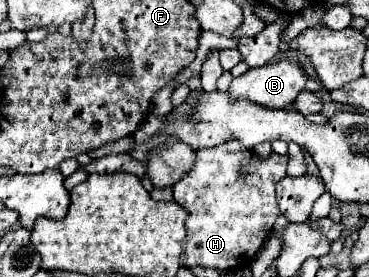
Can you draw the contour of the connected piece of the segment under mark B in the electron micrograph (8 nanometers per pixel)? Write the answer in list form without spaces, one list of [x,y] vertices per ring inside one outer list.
[[[290,61],[266,63],[262,67],[248,69],[240,77],[234,77],[234,81],[232,81],[230,89],[228,89],[228,95],[230,95],[232,101],[246,99],[246,101],[262,105],[266,109],[286,109],[296,99],[296,95],[304,89],[306,79],[308,79],[308,75],[296,63],[290,63]]]

